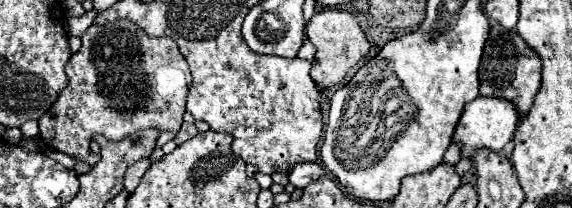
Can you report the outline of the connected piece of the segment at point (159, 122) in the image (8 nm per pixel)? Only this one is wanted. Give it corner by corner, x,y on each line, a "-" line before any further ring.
117,20
105,26
89,26
81,40
81,50
75,52
65,66
65,72
69,74
67,88
59,94
57,102
39,118
39,134
45,142
49,142
53,150
63,150
93,167
101,159
100,155
94,155
90,150
91,138
95,134
117,142
123,140
123,136
131,136
147,128
157,128
159,132
177,132
181,128
185,114
185,96
191,86
191,72
171,38
149,38
131,20

